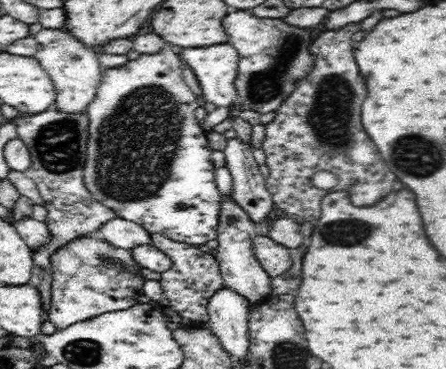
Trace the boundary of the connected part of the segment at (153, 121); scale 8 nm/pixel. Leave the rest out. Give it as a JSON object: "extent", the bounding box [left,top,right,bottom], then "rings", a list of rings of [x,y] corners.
{"extent":[83,48,223,246],"rings":[[[165,48],[159,53],[140,54],[134,61],[128,60],[125,65],[103,70],[96,95],[86,109],[89,117],[89,136],[87,158],[83,165],[83,180],[96,201],[111,209],[116,216],[139,223],[151,234],[159,233],[168,239],[198,246],[208,243],[212,239],[217,239],[218,213],[220,213],[220,201],[223,196],[215,182],[214,162],[210,156],[213,149],[209,146],[207,133],[204,132],[200,121],[194,116],[194,111],[199,106],[198,96],[192,92],[192,89],[182,78],[184,64],[176,52]]]}

